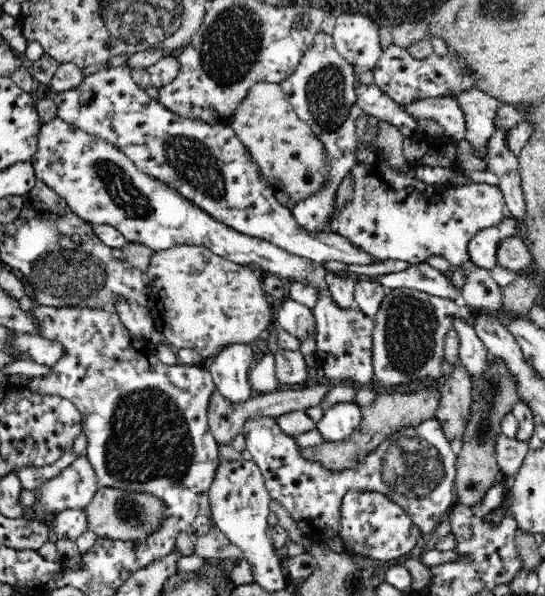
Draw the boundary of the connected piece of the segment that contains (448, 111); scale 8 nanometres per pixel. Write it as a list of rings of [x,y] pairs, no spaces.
[[[436,96],[436,98],[430,97],[424,100],[414,100],[410,104],[398,104],[398,109],[402,109],[404,113],[408,114],[415,121],[430,118],[440,123],[445,130],[444,138],[446,139],[453,139],[455,142],[460,142],[462,139],[465,139],[465,118],[462,111],[460,111],[460,107],[458,107],[458,102],[455,97]]]

